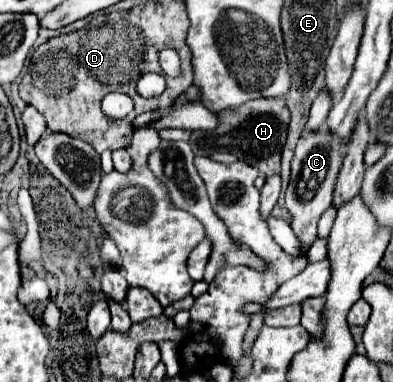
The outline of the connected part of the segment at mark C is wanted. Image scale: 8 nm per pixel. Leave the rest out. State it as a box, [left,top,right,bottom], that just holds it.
[285,127,343,255]

